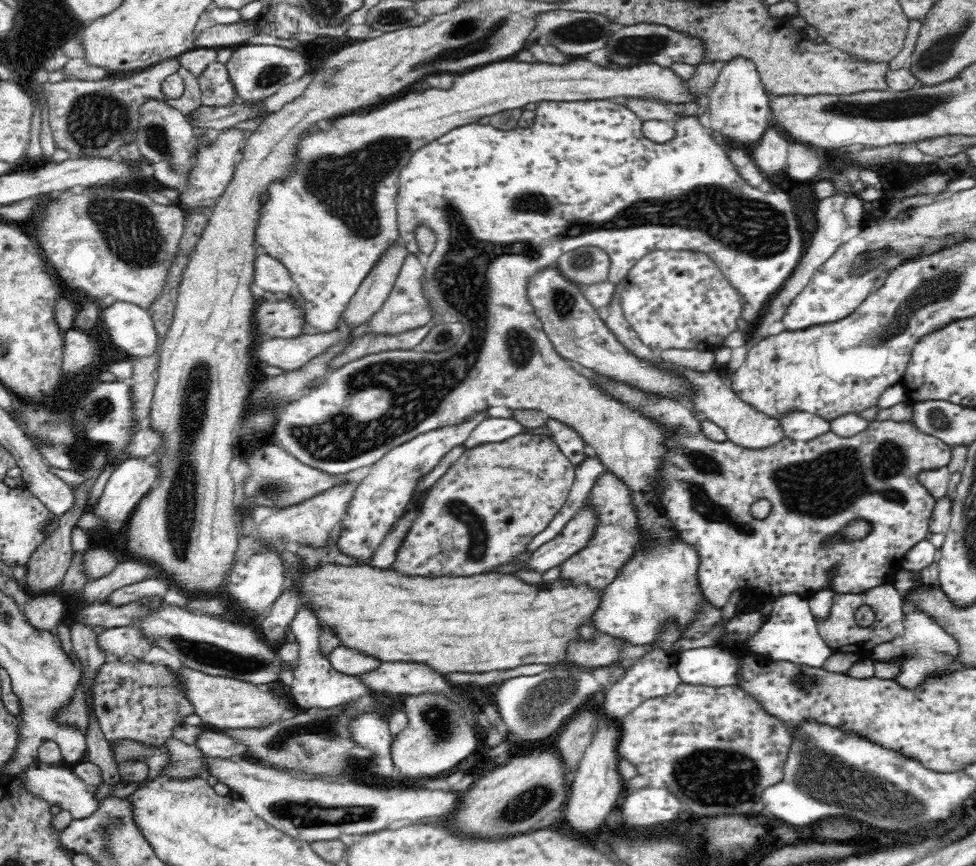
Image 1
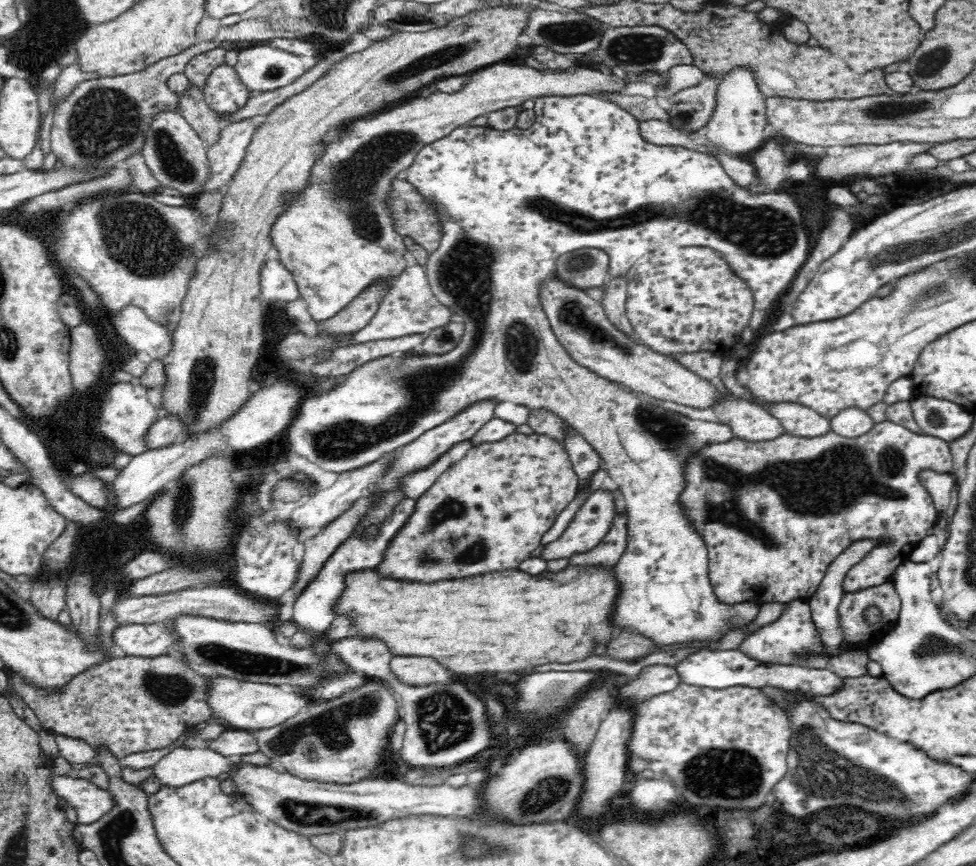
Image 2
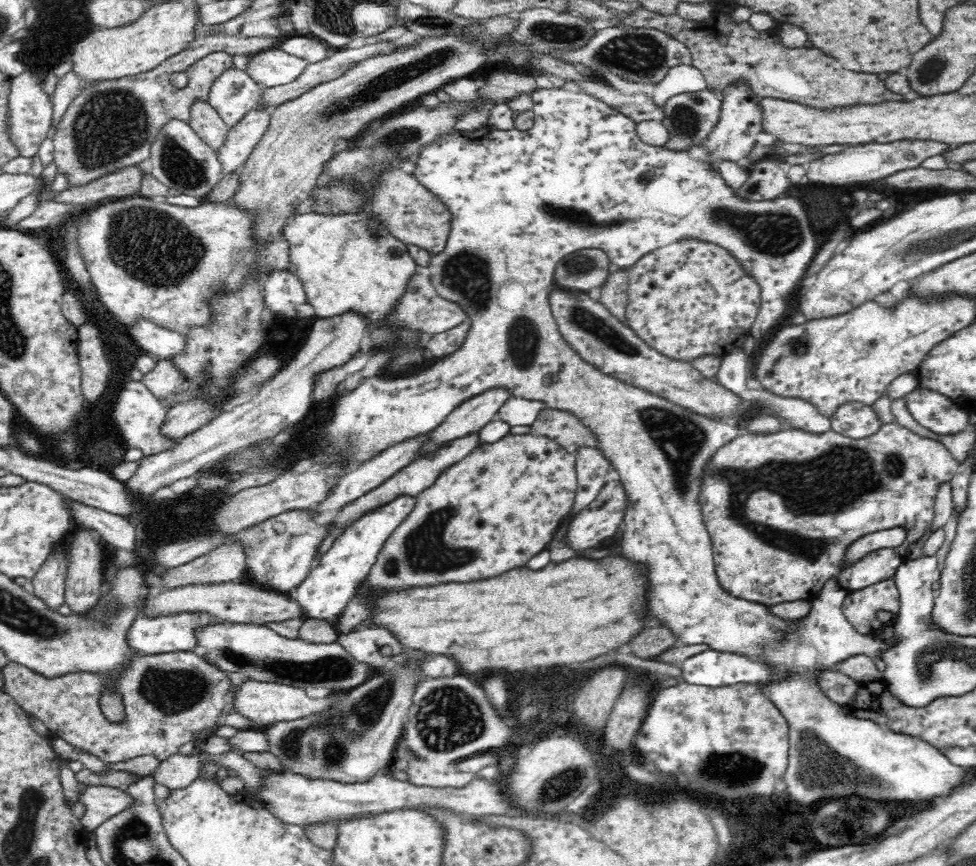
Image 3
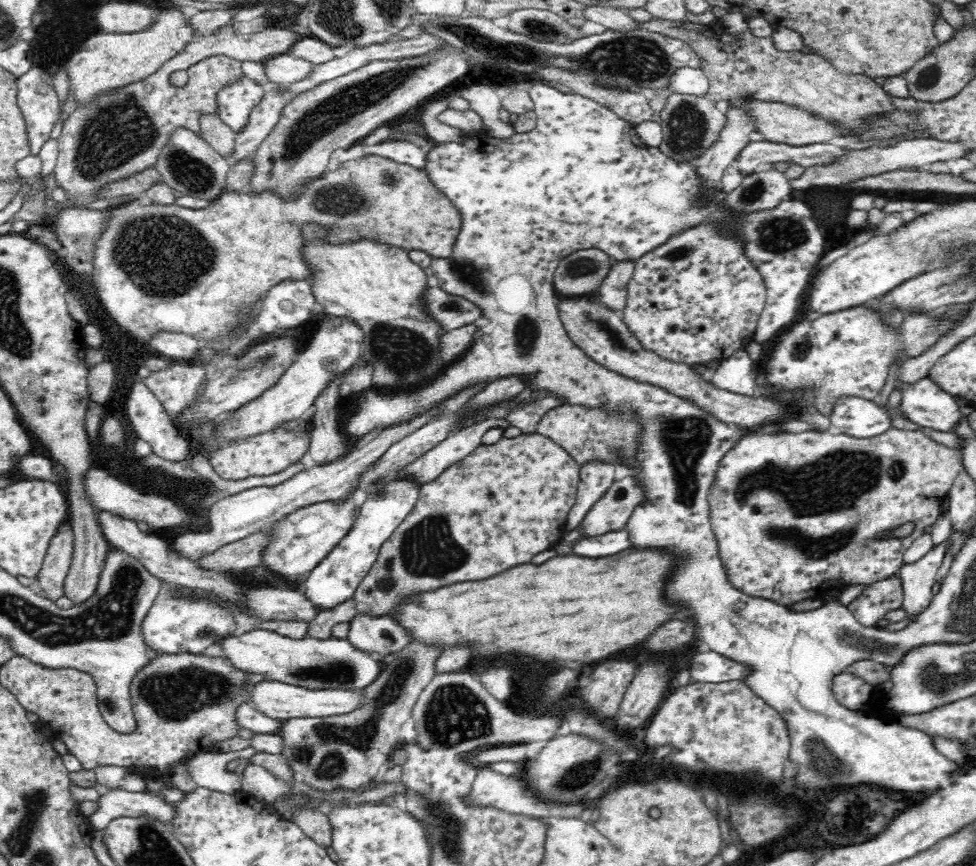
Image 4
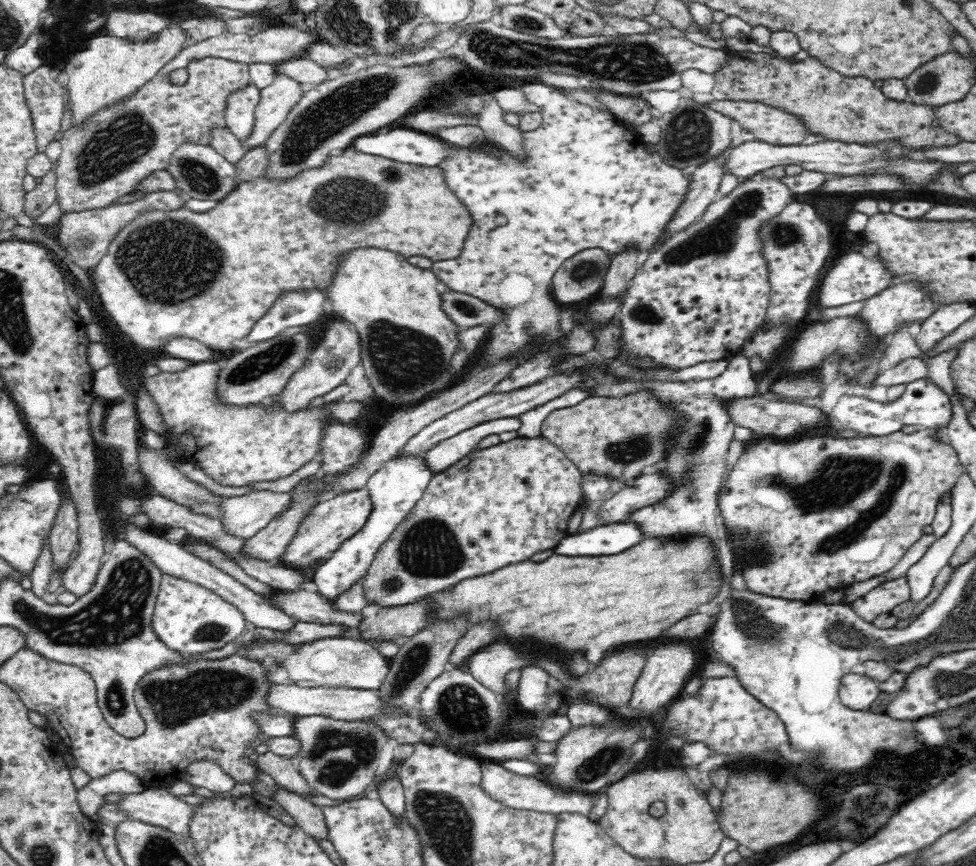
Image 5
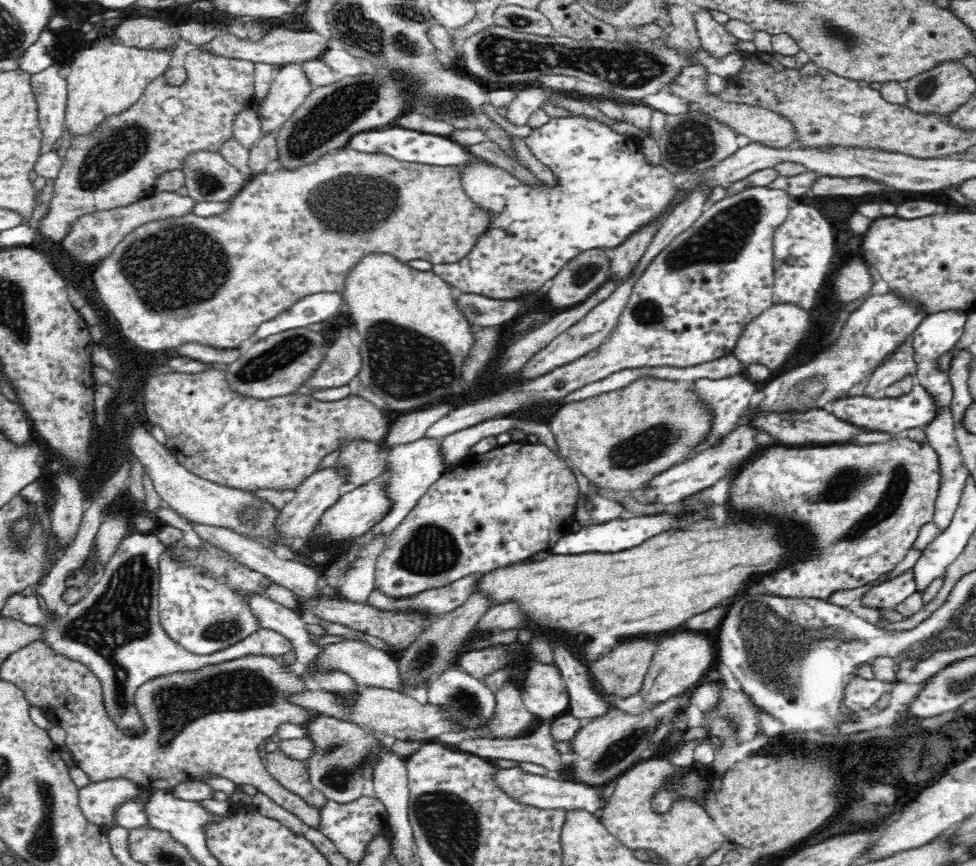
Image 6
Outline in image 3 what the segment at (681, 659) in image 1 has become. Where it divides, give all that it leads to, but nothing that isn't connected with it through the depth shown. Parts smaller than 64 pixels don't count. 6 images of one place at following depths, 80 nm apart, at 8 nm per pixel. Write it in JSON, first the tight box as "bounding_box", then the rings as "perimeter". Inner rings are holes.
{"bounding_box":[682,648,861,705],"perimeter":[[[706,648],[705,651],[683,660],[682,676],[685,678],[686,683],[716,687],[738,683],[750,683],[756,685],[758,682],[770,680],[772,676],[780,678],[780,676],[782,676],[782,671],[776,668],[770,669],[768,665],[746,656]],[[826,669],[819,676],[819,685],[823,692],[832,702],[839,705],[848,704],[853,701],[861,682],[842,674],[840,671]]]}

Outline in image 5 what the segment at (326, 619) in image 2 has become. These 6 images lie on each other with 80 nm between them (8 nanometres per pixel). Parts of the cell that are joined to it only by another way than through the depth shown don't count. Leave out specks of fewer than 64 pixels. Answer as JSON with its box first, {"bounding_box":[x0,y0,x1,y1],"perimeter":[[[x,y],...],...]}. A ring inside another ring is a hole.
{"bounding_box":[312,450,438,600],"perimeter":[[[428,450],[420,454],[409,454],[399,451],[392,458],[388,458],[382,468],[372,474],[367,480],[373,509],[372,516],[366,524],[348,540],[345,540],[339,549],[330,557],[319,564],[312,574],[312,580],[318,584],[319,593],[328,600],[336,600],[344,590],[348,590],[360,576],[367,574],[378,549],[390,538],[390,535],[398,528],[422,498],[428,483],[438,472],[433,472],[431,466],[425,460]]]}

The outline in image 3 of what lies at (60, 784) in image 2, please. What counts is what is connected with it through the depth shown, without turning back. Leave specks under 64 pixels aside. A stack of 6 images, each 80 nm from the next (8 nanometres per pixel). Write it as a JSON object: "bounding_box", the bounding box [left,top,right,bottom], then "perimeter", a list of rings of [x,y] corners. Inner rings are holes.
{"bounding_box":[80,786,137,832],"perimeter":[[[86,786],[80,802],[86,804],[86,813],[80,823],[88,832],[95,831],[109,818],[137,803],[127,790],[110,786]]]}

